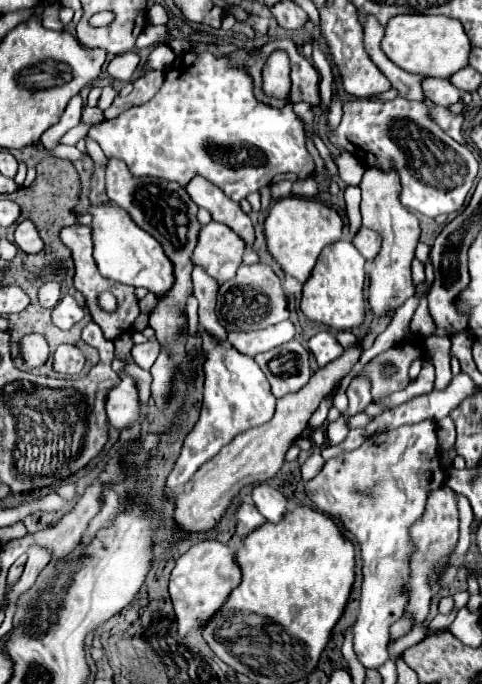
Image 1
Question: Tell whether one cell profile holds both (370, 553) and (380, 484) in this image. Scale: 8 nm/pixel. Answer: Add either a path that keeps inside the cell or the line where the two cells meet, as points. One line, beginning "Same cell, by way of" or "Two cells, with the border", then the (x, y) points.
Same cell, by way of (382, 517)

